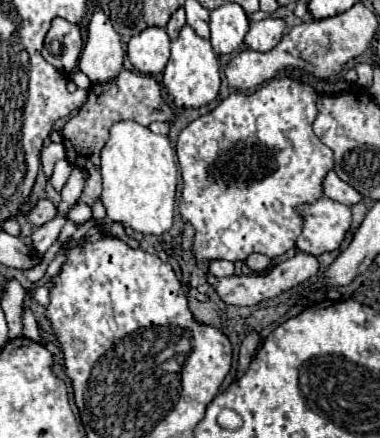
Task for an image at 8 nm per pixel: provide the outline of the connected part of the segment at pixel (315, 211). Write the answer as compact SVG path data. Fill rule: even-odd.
M320 197L314 203L298 205L296 211L304 219L304 227L296 241L296 247L310 255L336 251L352 225L350 207L328 197Z

